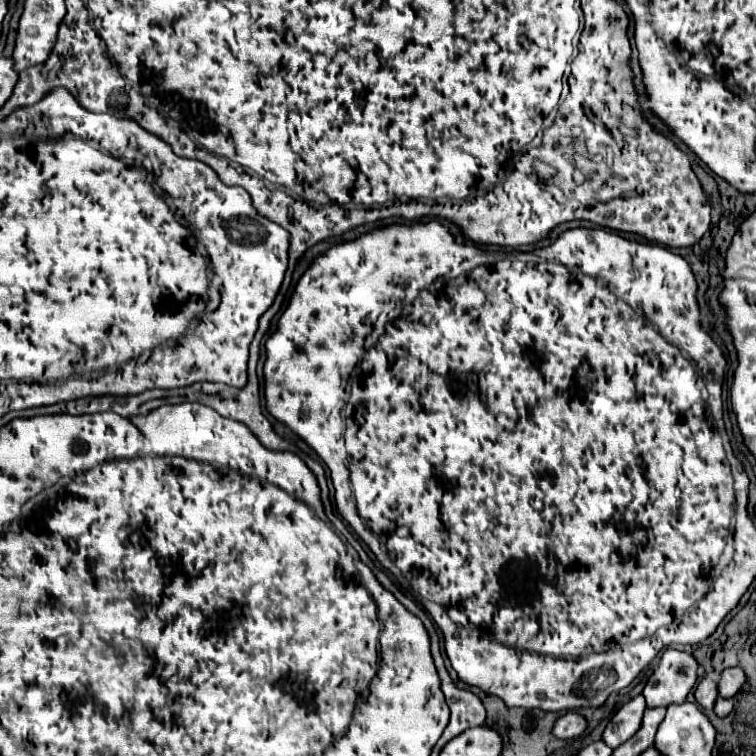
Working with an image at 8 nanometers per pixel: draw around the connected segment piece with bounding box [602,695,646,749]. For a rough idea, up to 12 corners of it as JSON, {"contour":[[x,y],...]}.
{"contour":[[634,697],[612,717],[604,739],[612,749],[640,729],[644,697]]}

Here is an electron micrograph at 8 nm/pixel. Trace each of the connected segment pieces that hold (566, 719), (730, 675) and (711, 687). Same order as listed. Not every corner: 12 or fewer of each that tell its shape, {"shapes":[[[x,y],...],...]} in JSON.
{"shapes":[[[568,711],[554,725],[560,739],[578,737],[588,721],[576,711]],[[740,667],[724,669],[718,691],[734,697],[748,677]],[[702,679],[694,691],[702,709],[712,709],[718,697],[716,681]]]}

